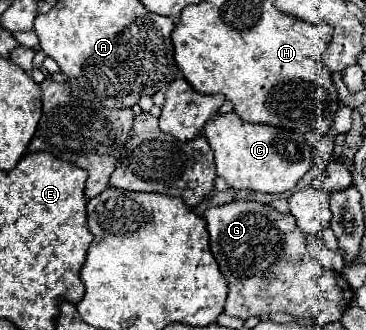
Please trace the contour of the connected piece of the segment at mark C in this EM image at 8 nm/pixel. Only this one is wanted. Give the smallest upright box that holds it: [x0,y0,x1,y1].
[203,112,313,194]

